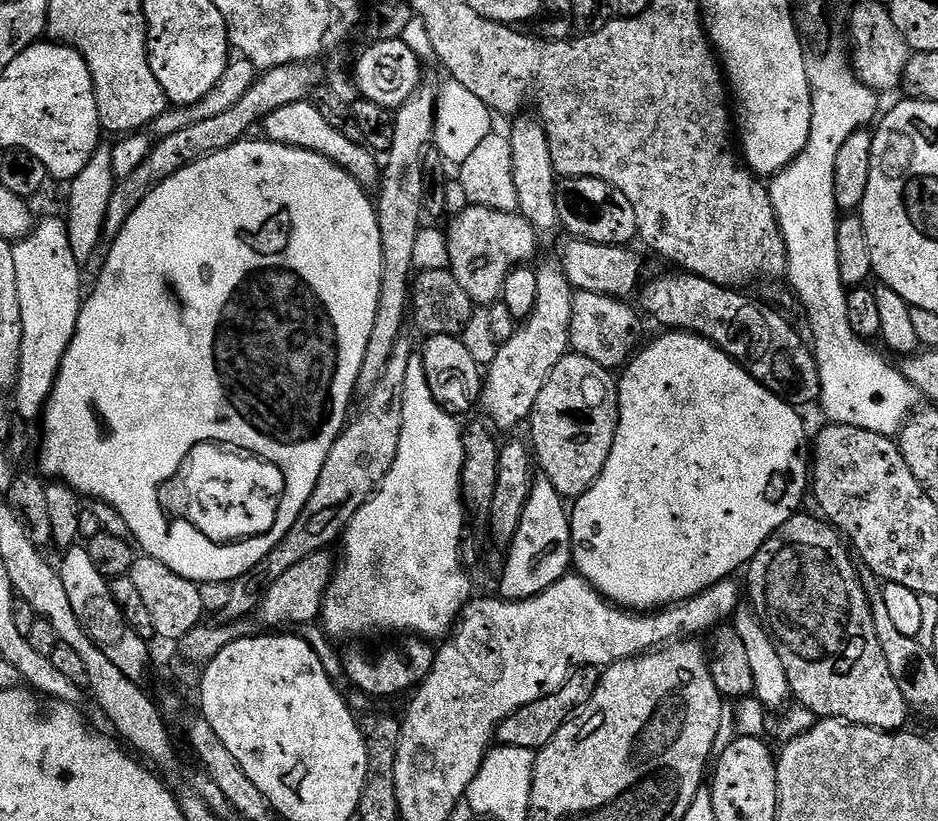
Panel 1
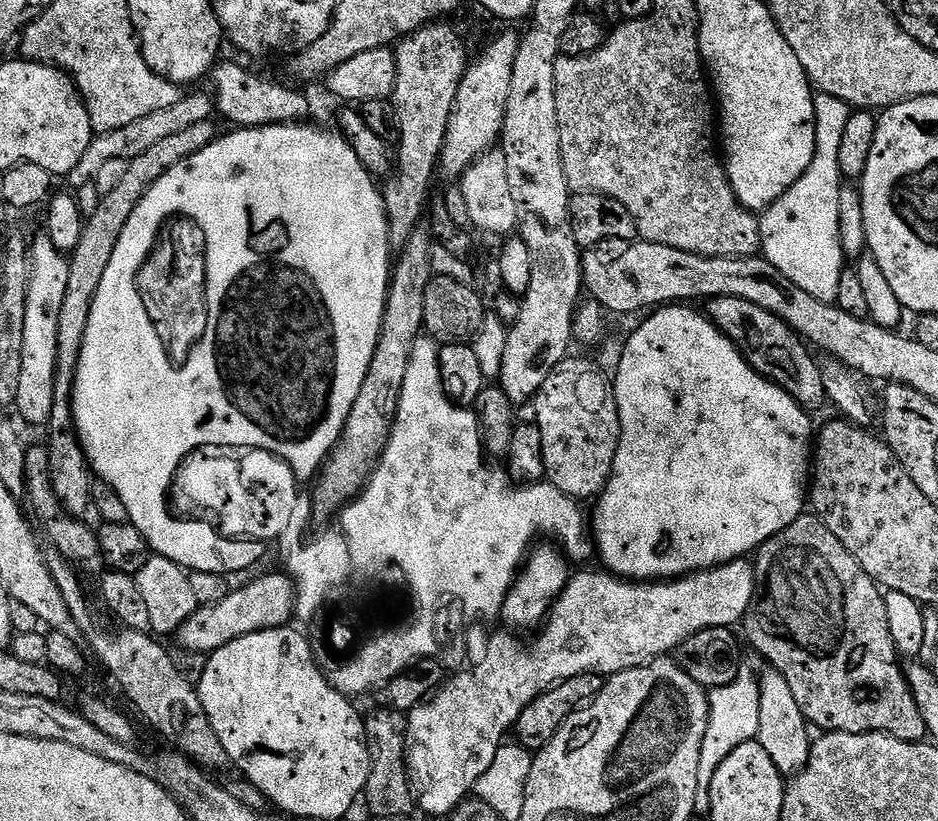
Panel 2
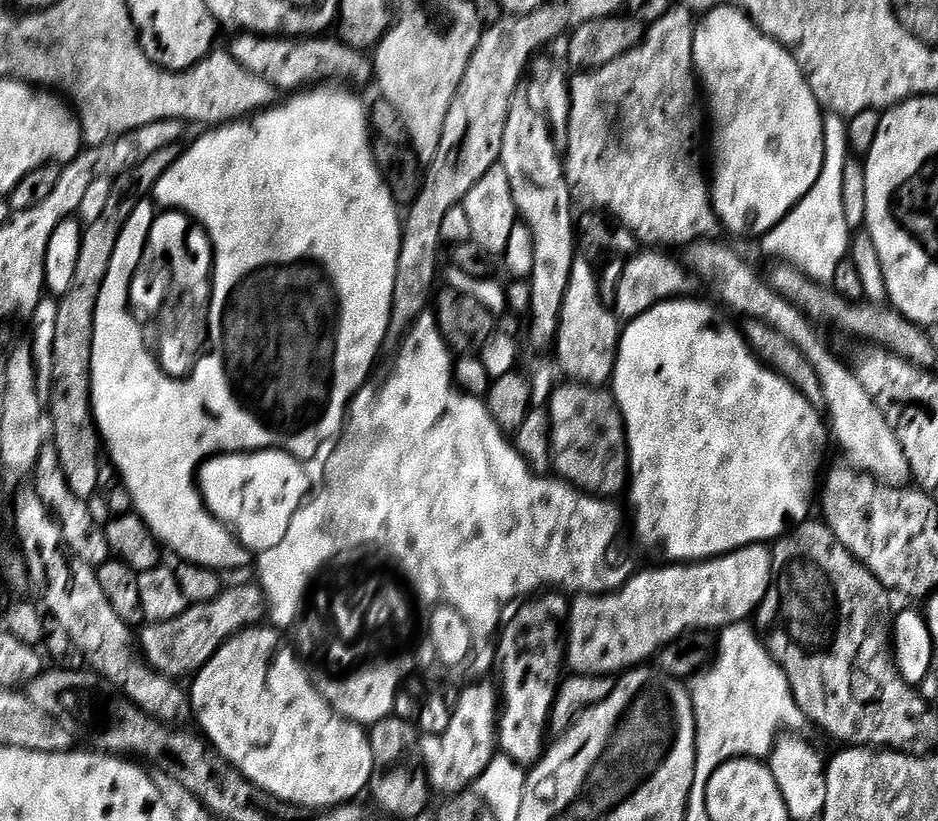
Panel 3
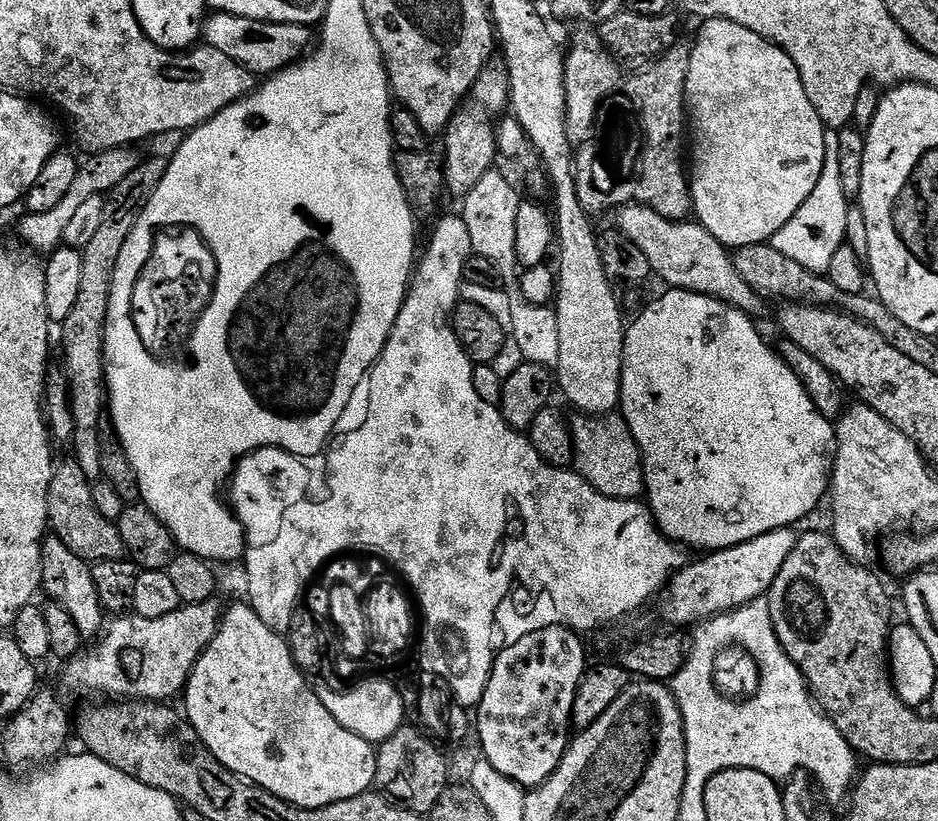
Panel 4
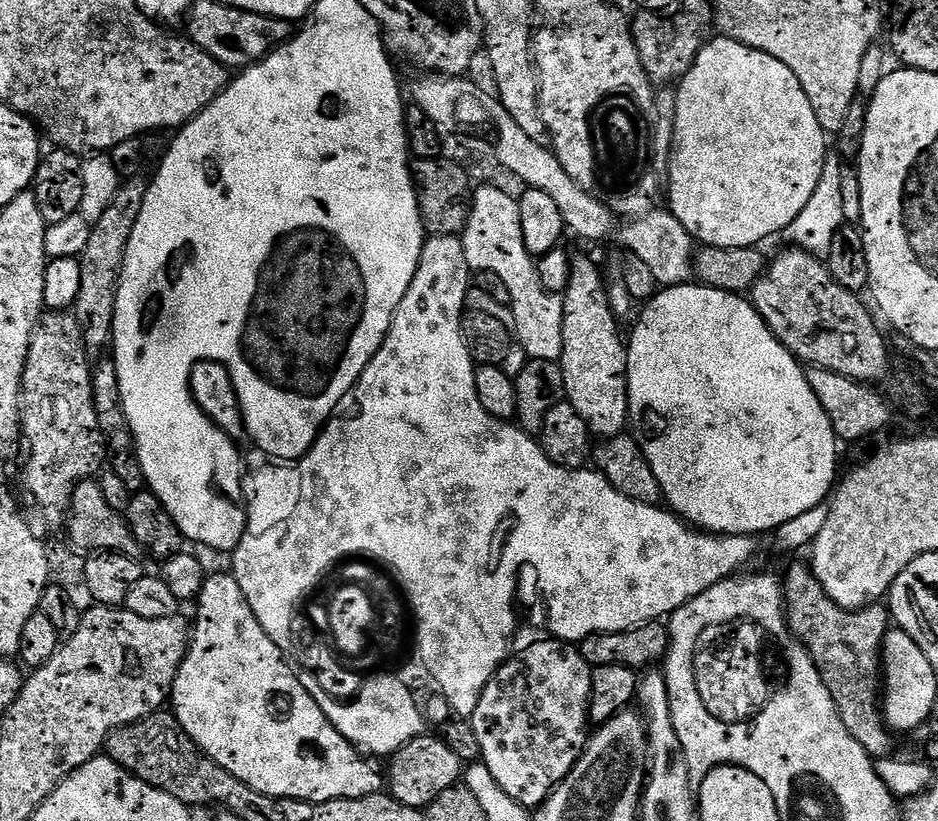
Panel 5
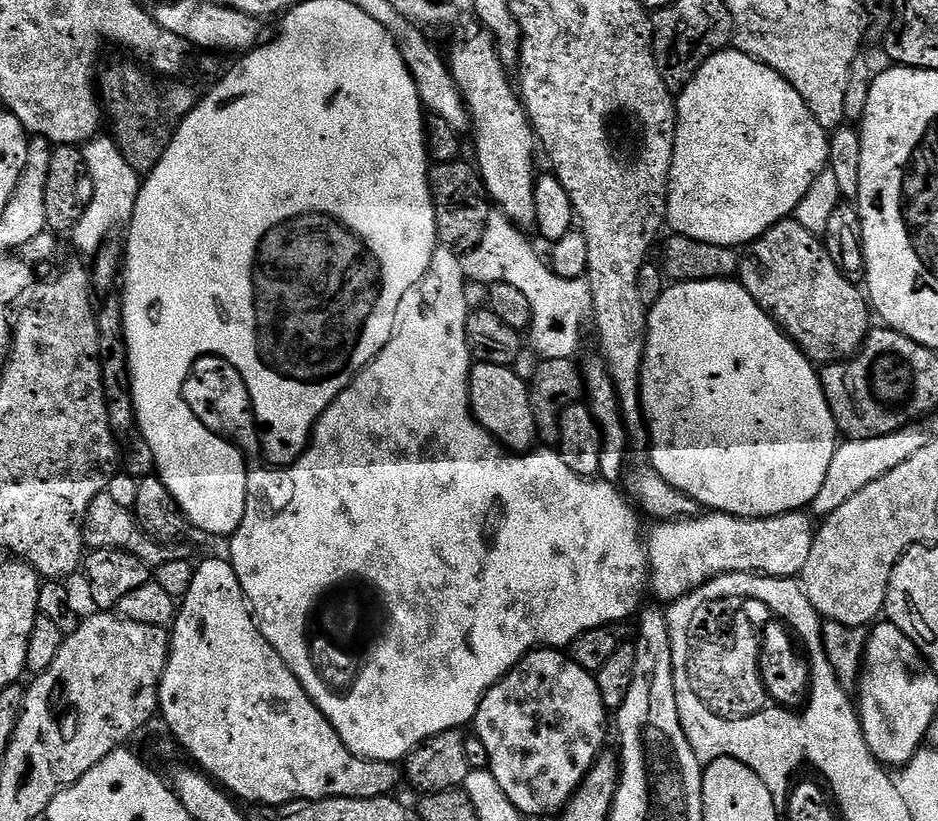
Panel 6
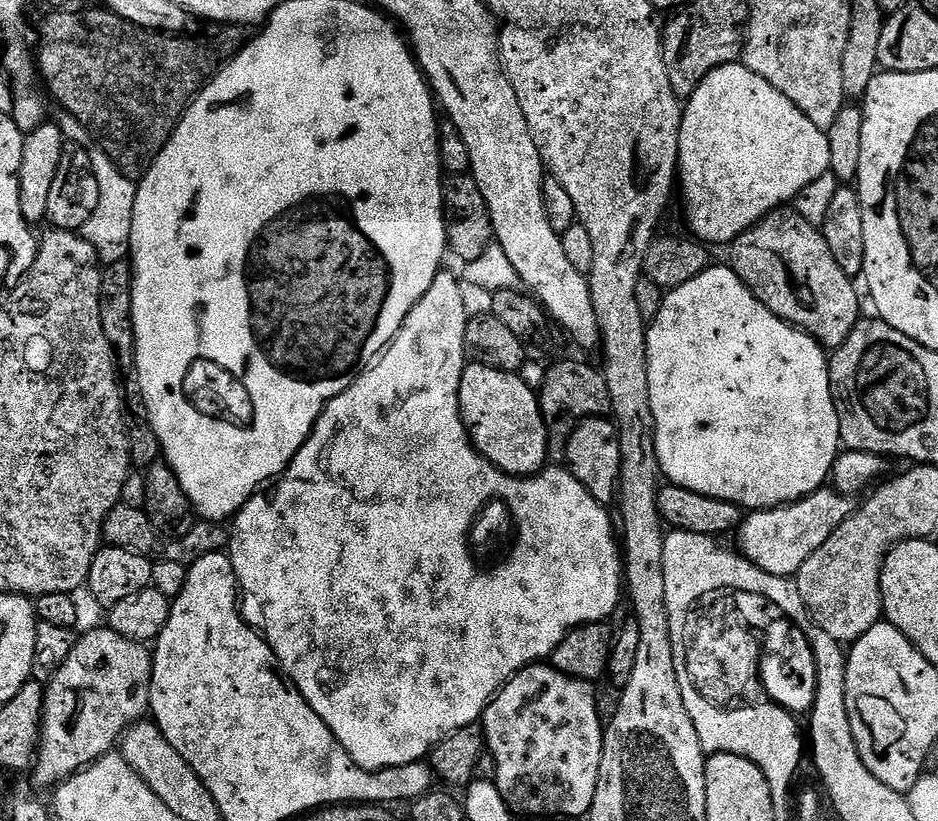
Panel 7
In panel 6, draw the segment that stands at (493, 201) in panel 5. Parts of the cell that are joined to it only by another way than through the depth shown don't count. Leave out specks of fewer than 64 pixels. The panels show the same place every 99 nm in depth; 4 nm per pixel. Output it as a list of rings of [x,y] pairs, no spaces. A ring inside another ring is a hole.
[[[493,211],[488,216],[482,242],[461,257],[464,277],[467,281],[478,282],[482,286],[506,283],[517,288],[530,305],[529,347],[540,360],[572,360],[582,340],[583,326],[589,327],[593,323],[590,282],[587,275],[572,280],[557,276],[545,261],[540,261],[521,232],[523,231],[502,212]]]

